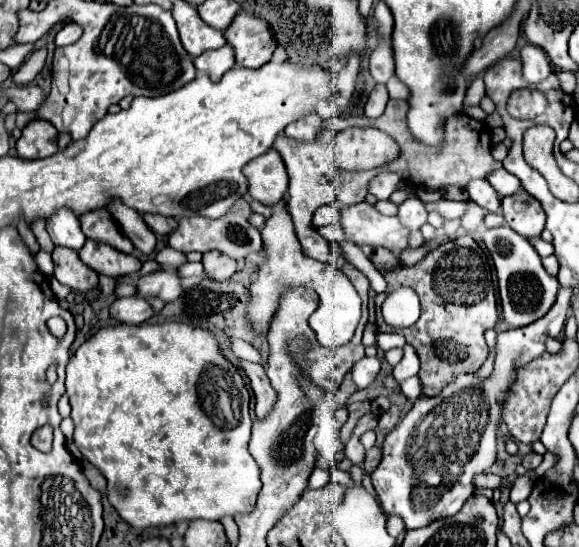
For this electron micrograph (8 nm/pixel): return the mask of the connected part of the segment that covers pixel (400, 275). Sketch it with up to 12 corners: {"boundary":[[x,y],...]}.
{"boundary":[[472,237],[384,277],[420,297],[392,329],[422,361],[426,397],[488,357],[498,323],[488,257]]}

